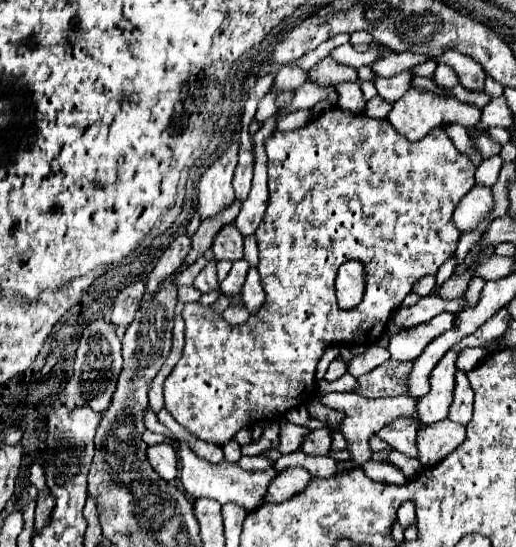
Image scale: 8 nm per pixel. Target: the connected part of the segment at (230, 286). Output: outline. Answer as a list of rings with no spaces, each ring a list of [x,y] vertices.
[[[236,259],[232,261],[232,269],[228,273],[228,277],[220,283],[220,289],[224,295],[234,295],[234,291],[238,291],[238,287],[242,287],[246,271],[248,271],[248,261],[246,259]]]

